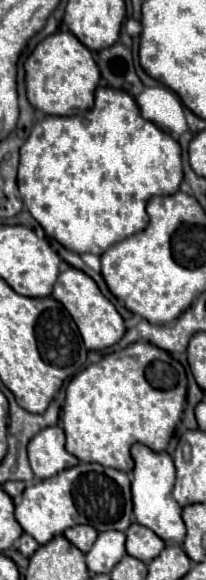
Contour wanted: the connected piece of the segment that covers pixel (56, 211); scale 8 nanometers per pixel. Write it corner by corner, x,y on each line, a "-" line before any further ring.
98,87
96,89
96,101
94,107
88,113
81,116
58,116
48,115
42,121
34,123
30,137
26,139
26,143
20,147
20,167
18,167
18,189
22,195
24,205
28,207
30,215
42,225
42,229
46,231
46,235
50,235
52,239
56,239
58,243
62,243
66,249
76,251
76,253
96,253
102,255
110,245
142,231
148,223
148,215
146,215
146,201
154,195
172,195
174,191
178,191
178,185
182,181
182,161
180,161
180,145
176,139
172,139
170,135
166,135
162,129
158,129
154,123
144,121
138,105
134,101
134,97
130,97
126,91
120,89
112,89
112,87

